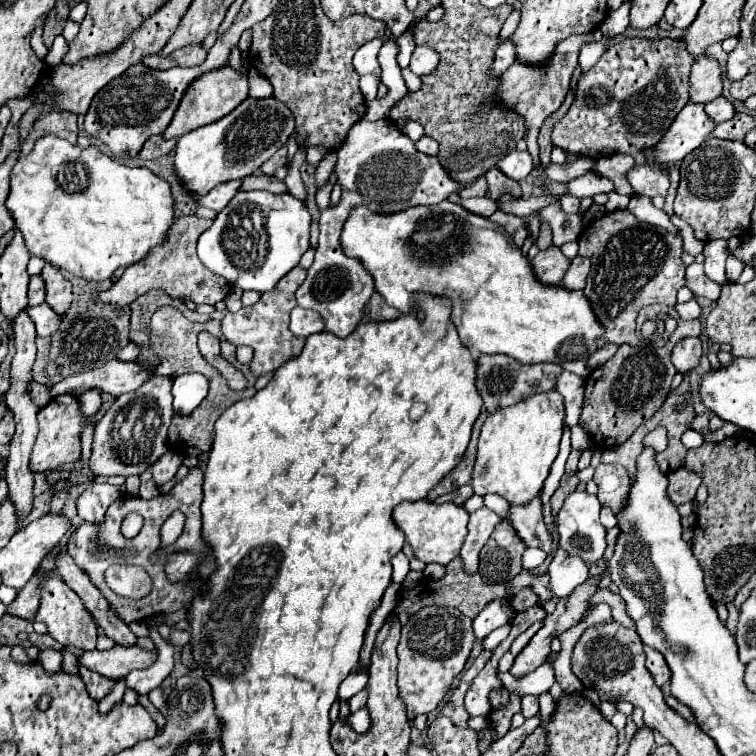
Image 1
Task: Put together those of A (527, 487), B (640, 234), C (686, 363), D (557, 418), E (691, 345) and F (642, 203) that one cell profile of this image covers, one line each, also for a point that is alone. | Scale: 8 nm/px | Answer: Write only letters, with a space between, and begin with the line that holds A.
A D
B
C E
F

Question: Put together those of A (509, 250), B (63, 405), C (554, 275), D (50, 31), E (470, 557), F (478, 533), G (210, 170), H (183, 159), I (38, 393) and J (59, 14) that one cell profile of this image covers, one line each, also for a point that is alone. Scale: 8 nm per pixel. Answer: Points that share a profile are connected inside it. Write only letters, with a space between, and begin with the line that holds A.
A
B
C
D J
E F
G H
I

